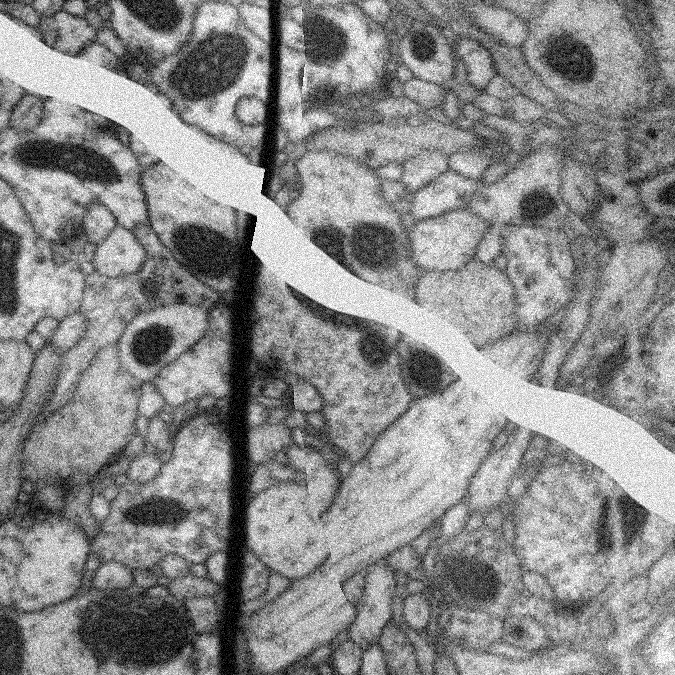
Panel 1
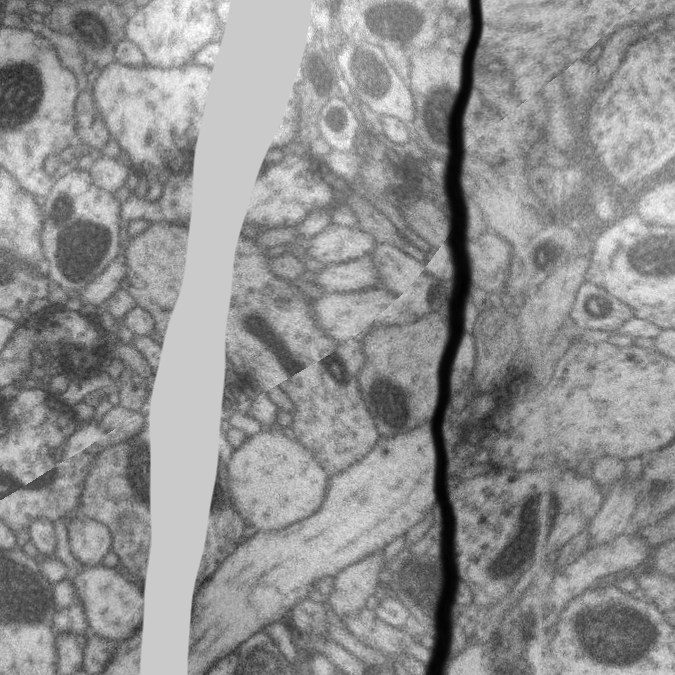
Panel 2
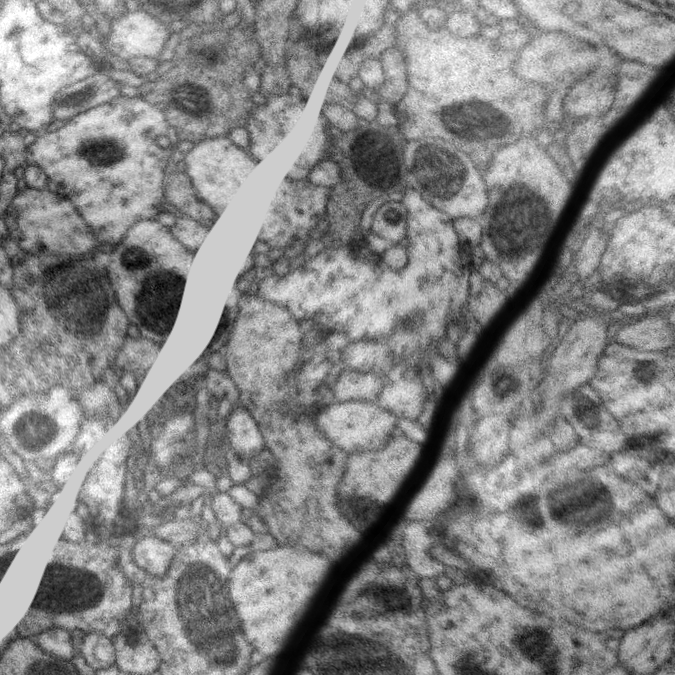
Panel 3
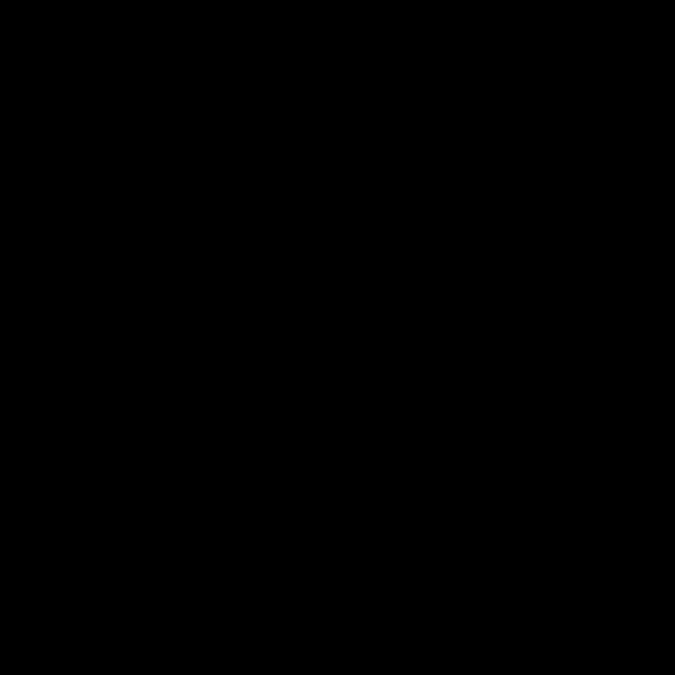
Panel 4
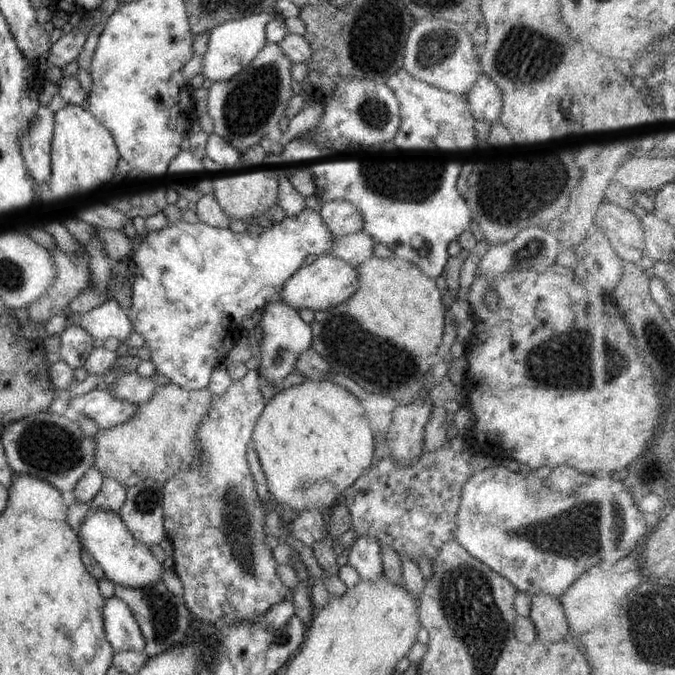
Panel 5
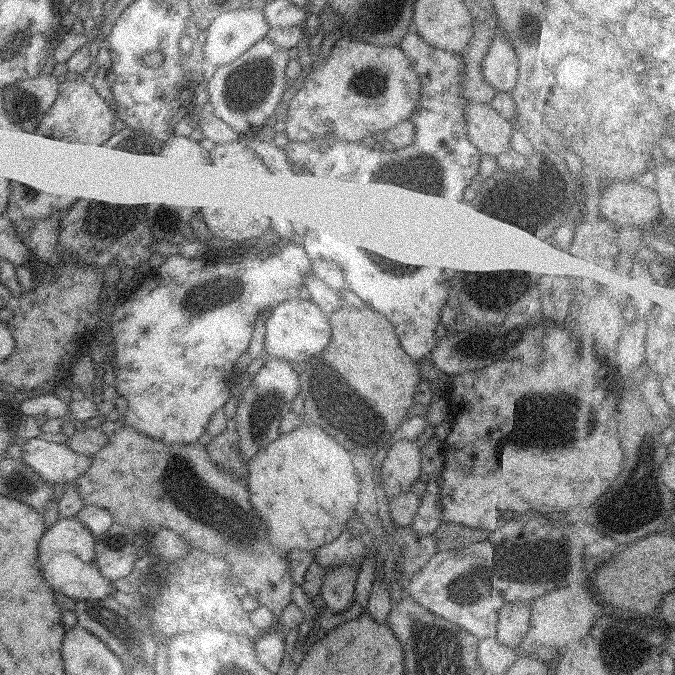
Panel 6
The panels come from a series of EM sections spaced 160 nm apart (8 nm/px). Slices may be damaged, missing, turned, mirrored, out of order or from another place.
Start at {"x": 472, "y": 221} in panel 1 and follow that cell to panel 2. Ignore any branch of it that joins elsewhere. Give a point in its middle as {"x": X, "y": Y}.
{"x": 363, "y": 318}

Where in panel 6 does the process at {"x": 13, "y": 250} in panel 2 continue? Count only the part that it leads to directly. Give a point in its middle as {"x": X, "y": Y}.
{"x": 77, "y": 126}

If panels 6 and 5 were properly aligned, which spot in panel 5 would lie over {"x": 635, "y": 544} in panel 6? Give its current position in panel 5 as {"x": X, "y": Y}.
{"x": 665, "y": 513}

